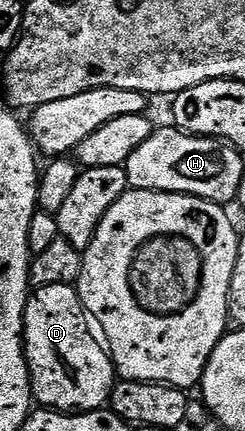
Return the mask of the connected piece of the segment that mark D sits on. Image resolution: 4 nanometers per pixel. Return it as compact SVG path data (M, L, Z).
M38 286L30 293L29 303L25 305L23 332L29 383L33 386L33 401L38 407L58 412L84 412L102 409L108 403L109 394L115 385L113 359L109 357L108 349L99 341L98 335L89 331L88 325L85 307L73 286Z

